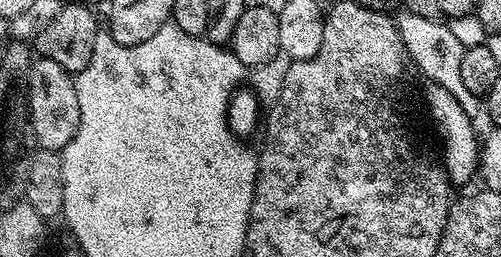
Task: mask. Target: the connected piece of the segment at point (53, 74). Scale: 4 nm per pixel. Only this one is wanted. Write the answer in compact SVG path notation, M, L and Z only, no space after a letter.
M43 57L33 58L32 65L28 68L26 90L28 116L35 146L42 151L63 152L64 147L70 145L74 133L78 133L80 120L78 93L73 72L62 69L58 61L50 61Z

